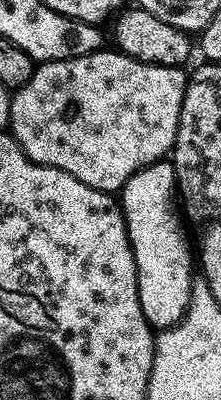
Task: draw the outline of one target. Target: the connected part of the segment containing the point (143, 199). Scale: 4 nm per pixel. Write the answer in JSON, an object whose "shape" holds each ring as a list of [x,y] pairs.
{"shape":[[[170,162],[148,164],[133,174],[121,189],[123,217],[138,268],[138,296],[141,298],[142,313],[157,330],[171,328],[184,316],[195,281],[191,240],[180,209],[171,205],[176,200],[175,166]]]}

